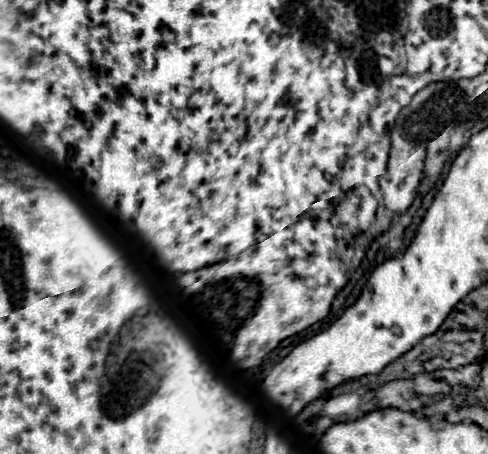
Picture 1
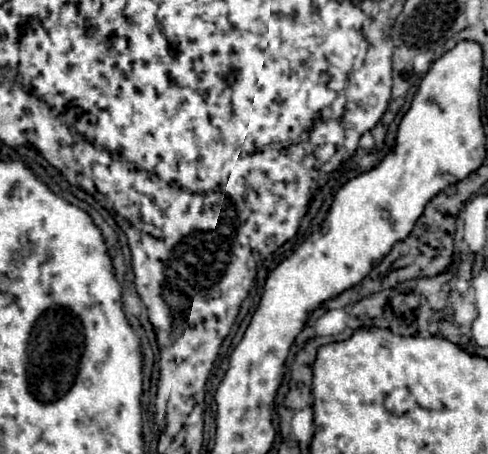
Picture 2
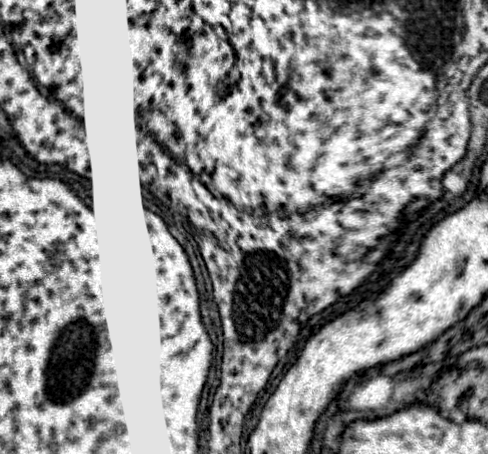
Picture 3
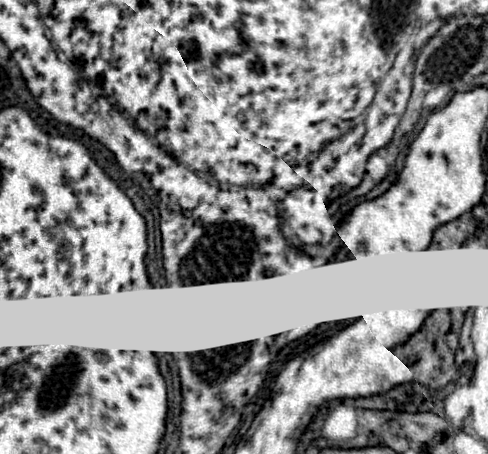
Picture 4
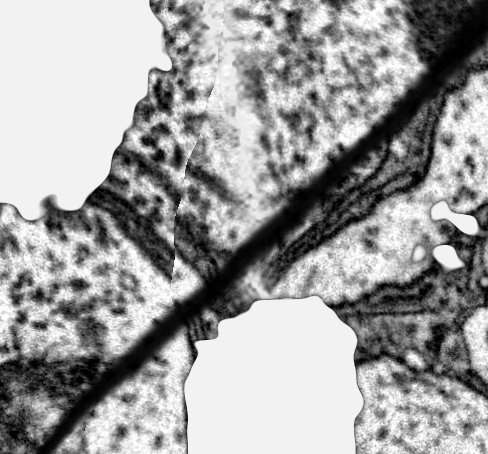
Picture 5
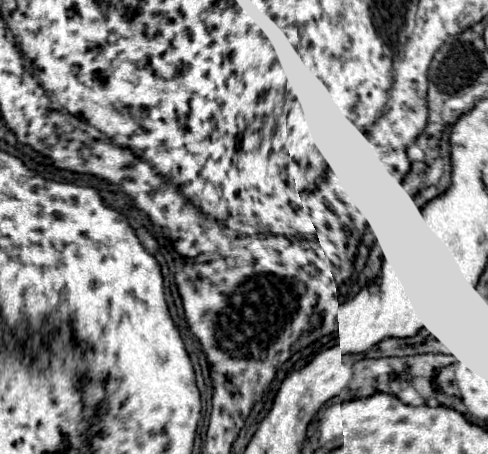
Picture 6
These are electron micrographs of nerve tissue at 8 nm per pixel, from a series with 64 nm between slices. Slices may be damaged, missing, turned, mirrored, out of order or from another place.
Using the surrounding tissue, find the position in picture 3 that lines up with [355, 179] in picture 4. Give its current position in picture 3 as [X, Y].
[436, 196]

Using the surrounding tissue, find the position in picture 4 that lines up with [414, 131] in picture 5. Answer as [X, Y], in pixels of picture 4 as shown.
[393, 149]

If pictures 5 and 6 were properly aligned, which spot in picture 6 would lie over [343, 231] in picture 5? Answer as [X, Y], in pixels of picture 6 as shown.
[363, 286]

